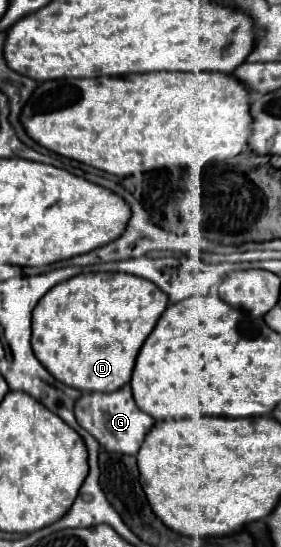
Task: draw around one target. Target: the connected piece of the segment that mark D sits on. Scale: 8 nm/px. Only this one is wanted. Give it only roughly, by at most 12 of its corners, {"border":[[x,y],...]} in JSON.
{"border":[[78,274],[32,312],[62,384],[114,392],[168,306],[150,280]]}

